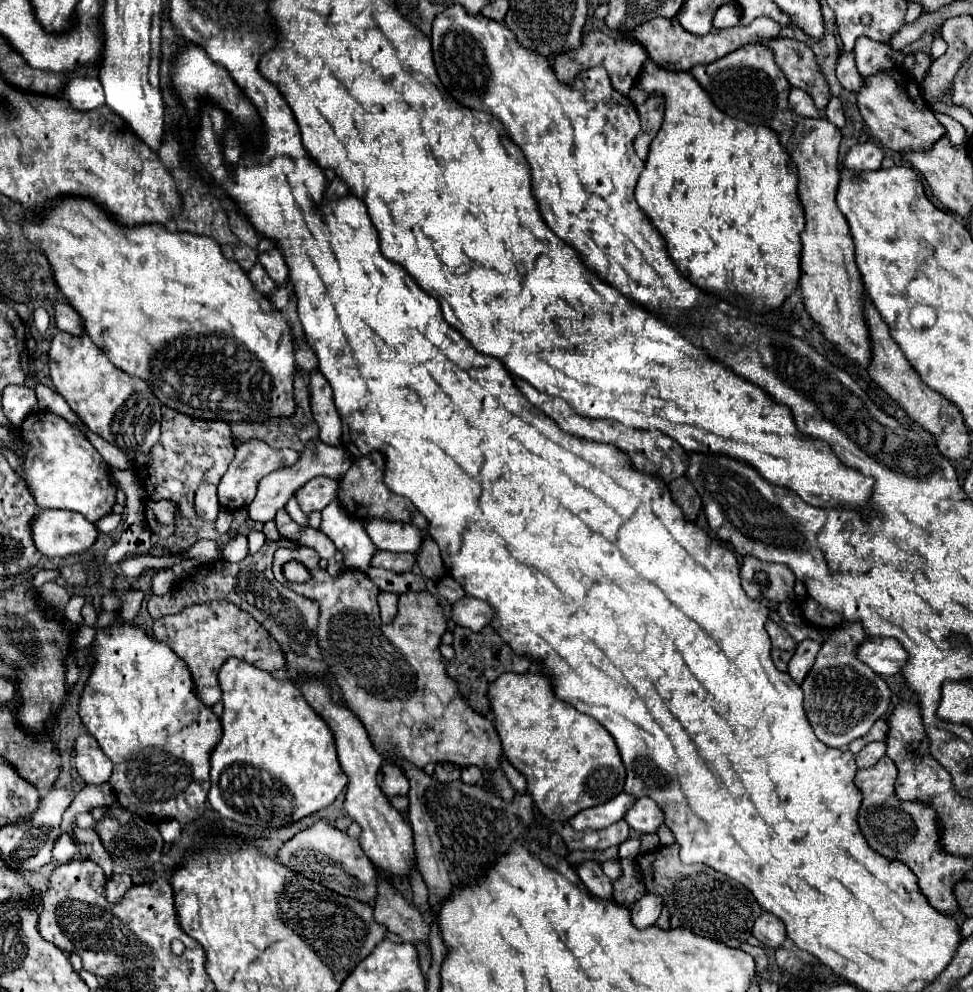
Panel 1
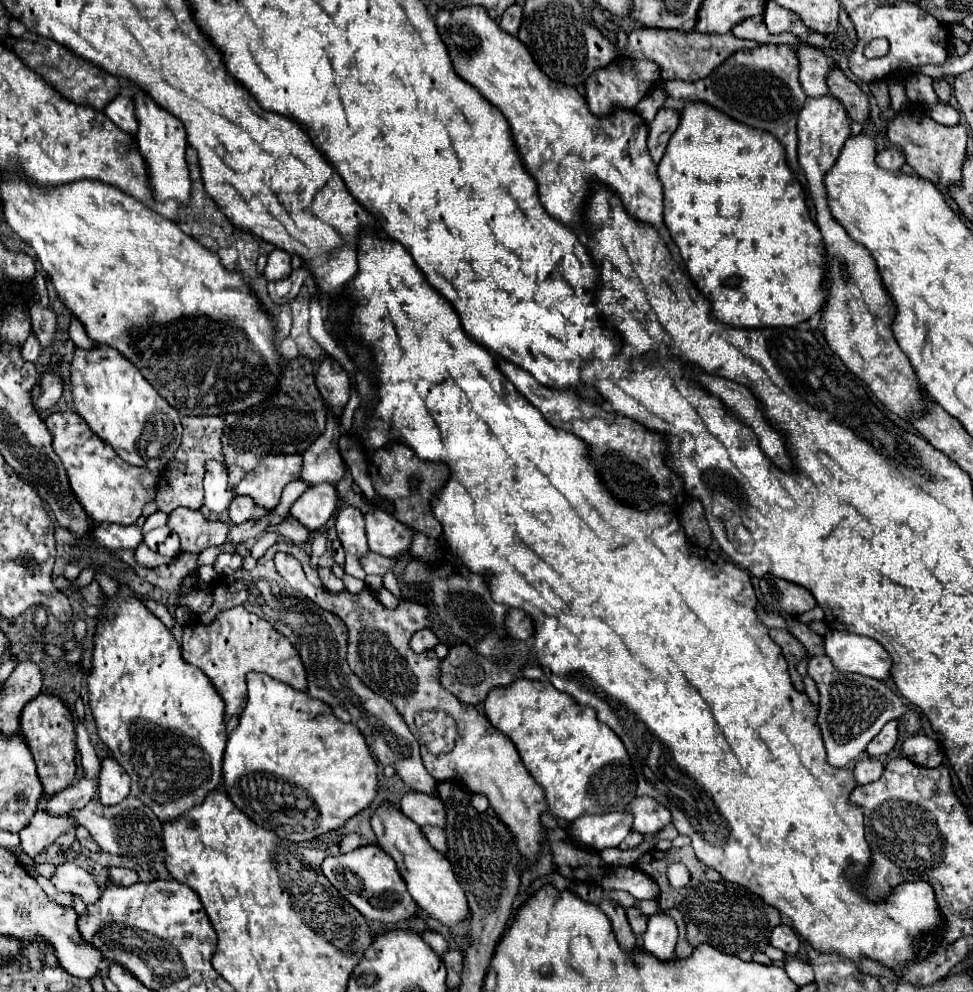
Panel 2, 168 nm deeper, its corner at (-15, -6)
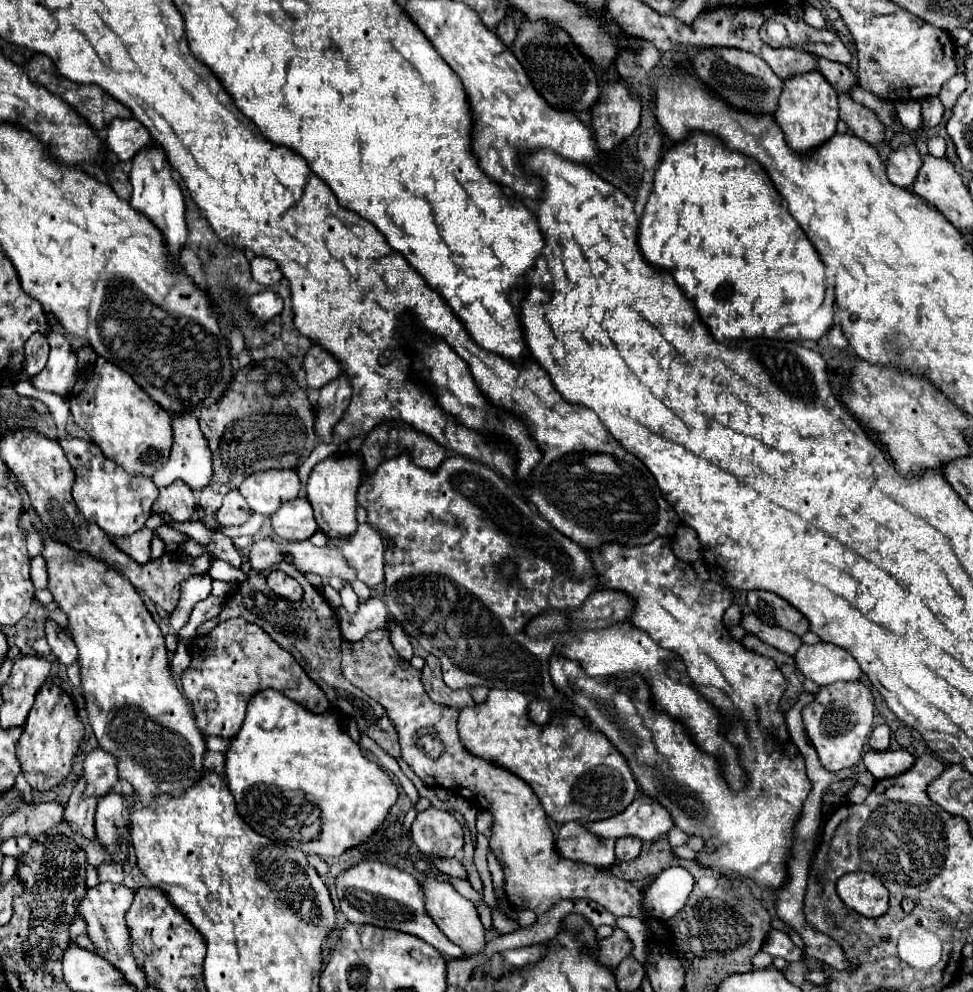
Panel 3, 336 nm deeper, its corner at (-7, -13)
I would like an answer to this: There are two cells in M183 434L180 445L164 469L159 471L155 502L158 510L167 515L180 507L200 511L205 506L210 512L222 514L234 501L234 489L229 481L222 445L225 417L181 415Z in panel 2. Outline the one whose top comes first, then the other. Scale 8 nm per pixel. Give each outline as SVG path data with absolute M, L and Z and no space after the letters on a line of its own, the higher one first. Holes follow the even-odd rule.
M181 415L183 434L180 445L164 469L159 471L155 502L158 510L167 515L180 507L200 511L205 505L203 478L209 461L225 463L222 435L225 431L225 417Z
M209 461L203 478L205 507L210 512L222 514L231 507L234 501L234 489L229 481L227 465Z

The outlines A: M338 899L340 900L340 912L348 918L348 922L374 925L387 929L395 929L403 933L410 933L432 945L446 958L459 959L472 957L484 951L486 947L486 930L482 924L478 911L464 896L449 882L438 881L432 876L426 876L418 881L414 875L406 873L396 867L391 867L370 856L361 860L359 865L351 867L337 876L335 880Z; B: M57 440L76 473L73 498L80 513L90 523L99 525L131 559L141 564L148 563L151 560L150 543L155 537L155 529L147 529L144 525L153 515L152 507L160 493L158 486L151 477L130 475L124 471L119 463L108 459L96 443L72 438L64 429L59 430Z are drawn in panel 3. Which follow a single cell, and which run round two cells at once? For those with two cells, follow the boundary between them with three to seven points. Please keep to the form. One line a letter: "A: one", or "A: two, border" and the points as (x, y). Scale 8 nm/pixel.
A: two, border (421, 881), (426, 910), (431, 919), (465, 955)
B: two, border (144, 528), (140, 528), (122, 537), (113, 538)

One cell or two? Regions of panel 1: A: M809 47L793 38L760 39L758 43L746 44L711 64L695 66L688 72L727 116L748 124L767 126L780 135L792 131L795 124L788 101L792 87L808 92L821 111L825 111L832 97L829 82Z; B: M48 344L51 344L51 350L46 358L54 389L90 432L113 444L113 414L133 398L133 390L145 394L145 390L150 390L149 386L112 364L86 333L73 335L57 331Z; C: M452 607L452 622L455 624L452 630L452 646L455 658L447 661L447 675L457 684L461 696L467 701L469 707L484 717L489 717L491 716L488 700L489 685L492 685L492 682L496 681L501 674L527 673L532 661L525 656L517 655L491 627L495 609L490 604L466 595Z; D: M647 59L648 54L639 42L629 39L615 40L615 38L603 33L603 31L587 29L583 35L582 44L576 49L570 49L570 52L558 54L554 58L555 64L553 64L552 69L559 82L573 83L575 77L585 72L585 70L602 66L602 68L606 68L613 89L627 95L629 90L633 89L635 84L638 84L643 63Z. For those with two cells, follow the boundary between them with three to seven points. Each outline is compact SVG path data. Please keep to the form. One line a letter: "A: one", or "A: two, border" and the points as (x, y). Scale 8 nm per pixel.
A: two, border (759, 43), (766, 45), (773, 52), (776, 64), (791, 87)
B: one
C: two, border (455, 625), (460, 624), (472, 630), (480, 630), (487, 624), (489, 625)
D: one

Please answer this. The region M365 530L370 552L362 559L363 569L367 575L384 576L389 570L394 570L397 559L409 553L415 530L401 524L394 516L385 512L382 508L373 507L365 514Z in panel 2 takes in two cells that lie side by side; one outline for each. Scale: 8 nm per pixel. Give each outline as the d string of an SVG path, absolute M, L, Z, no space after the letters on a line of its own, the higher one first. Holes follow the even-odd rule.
M376 506L365 514L365 530L372 552L395 559L409 553L415 535L415 530Z
M372 551L362 559L363 569L367 575L384 576L389 570L394 570L396 563L397 559L380 556Z

